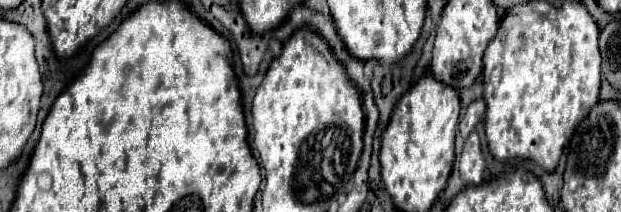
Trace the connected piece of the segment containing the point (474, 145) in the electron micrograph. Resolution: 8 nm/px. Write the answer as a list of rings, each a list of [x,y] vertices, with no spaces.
[[[472,131],[464,143],[462,155],[460,155],[460,177],[464,177],[464,181],[468,185],[480,185],[484,179],[484,171],[486,171],[486,163],[484,163],[484,155],[480,149],[480,139],[478,133]]]

